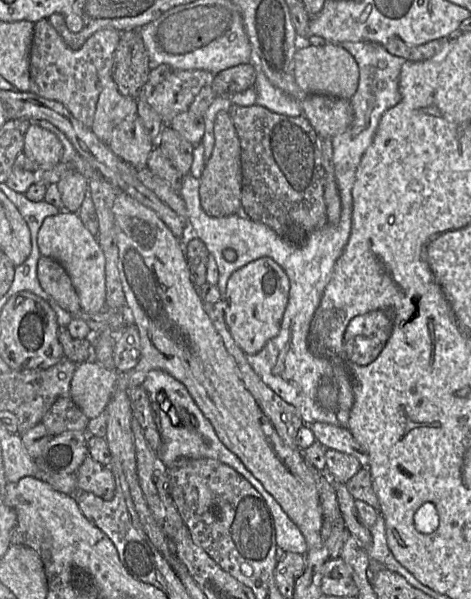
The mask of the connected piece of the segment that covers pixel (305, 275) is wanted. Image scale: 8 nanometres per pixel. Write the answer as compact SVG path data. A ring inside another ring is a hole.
M191 174L182 177L178 193L186 205L187 237L193 235L203 241L209 254L216 261L219 272L216 286L222 296L226 292L227 282L232 273L261 257L273 259L289 278L289 299L278 334L258 353L247 355L247 361L254 372L278 396L299 411L305 425L323 422L346 428L354 402L353 385L349 373L342 363L336 363L327 357L312 353L307 342L313 316L330 280L335 263L349 240L350 230L342 228L343 194L340 179L341 177L336 177L341 200L339 222L335 225L327 223L324 227L313 231L301 245L288 242L265 224L249 217L241 217L238 214L224 217L207 215L200 204L200 180ZM225 249L233 249L236 252L235 261L228 262L223 257Z

